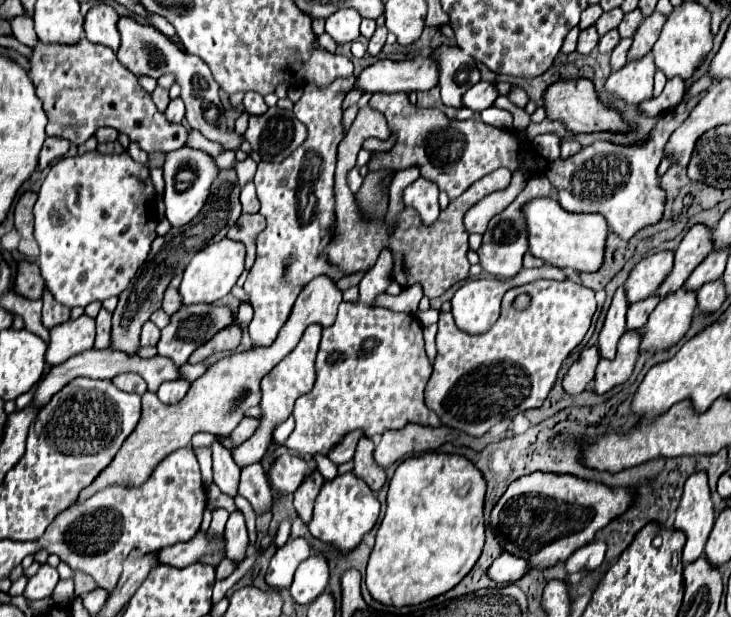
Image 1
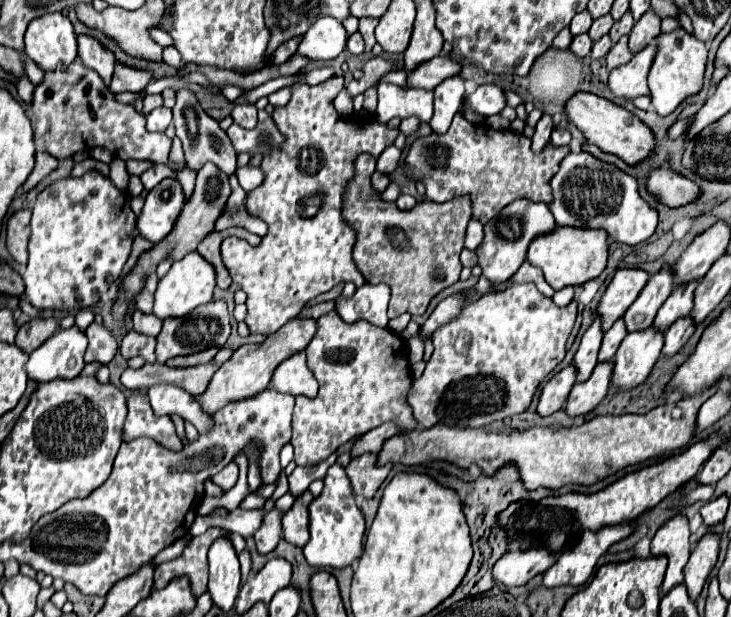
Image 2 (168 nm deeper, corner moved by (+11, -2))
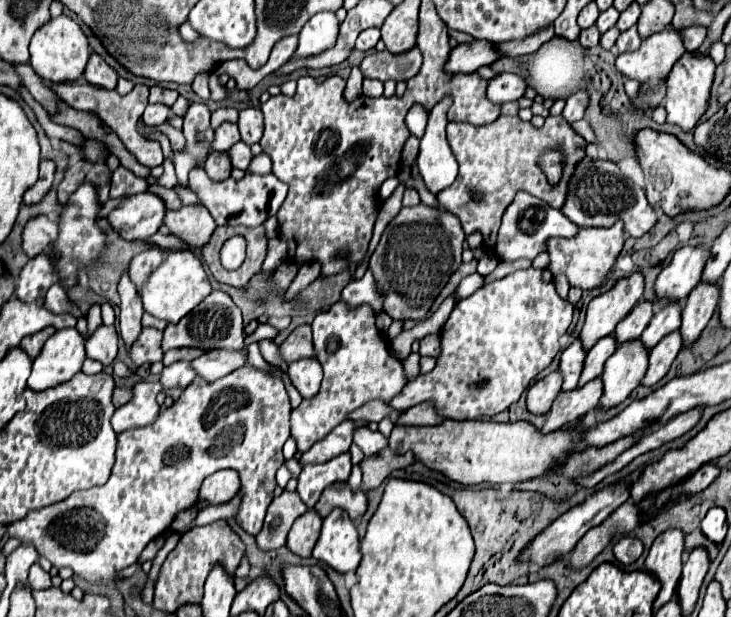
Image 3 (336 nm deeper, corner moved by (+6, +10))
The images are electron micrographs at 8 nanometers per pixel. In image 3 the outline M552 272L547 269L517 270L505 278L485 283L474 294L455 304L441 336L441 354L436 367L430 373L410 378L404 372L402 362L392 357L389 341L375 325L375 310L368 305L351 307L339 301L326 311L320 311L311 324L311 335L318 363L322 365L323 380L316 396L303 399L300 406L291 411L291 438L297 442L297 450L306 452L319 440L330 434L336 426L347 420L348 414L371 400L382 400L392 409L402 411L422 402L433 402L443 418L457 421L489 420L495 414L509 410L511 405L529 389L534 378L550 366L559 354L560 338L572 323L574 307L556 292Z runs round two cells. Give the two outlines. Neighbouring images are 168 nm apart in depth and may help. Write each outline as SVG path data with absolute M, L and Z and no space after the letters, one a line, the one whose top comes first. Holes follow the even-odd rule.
M547 269L517 270L505 278L485 283L474 294L455 304L441 336L441 354L430 373L410 378L400 393L387 401L387 406L402 411L422 402L433 402L443 418L457 421L489 420L495 414L509 410L529 389L534 378L550 366L559 354L560 338L572 323L574 307L556 292L552 272Z
M339 301L315 314L311 335L315 357L322 365L323 380L316 396L303 399L300 406L291 411L291 438L297 442L299 452L310 450L363 404L376 399L387 403L410 381L402 362L390 354L389 341L376 328L374 313L371 306L351 307Z

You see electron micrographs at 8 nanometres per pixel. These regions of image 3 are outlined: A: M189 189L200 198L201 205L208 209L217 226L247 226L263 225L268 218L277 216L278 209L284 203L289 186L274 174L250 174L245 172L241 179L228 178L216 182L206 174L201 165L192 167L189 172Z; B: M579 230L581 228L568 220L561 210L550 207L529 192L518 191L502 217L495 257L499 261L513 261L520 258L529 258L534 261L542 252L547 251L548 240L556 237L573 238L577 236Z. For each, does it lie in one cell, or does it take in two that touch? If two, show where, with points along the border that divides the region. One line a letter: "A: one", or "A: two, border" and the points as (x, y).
A: one
B: one

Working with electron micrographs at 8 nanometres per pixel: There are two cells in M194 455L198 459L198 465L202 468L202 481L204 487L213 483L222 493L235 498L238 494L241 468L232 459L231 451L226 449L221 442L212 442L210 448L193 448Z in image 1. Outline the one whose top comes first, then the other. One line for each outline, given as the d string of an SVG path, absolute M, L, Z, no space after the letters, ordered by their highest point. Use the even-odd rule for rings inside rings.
M220 441L212 442L210 451L213 454L212 483L218 486L222 493L235 498L238 494L241 468L232 459L231 451L226 449Z
M191 447L194 455L198 459L198 465L202 468L202 481L204 483L204 487L207 488L208 484L212 483L213 472L213 454L210 451L210 448L193 448Z

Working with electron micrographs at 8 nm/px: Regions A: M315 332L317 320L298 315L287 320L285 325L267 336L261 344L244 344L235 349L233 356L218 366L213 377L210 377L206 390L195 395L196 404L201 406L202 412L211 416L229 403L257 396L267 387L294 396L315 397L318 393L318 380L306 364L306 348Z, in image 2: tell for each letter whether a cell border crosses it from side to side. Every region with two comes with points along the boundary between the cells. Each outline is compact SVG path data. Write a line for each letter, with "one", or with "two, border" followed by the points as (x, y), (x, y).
A: two, border (305, 351), (297, 351), (283, 359), (272, 371), (269, 381), (270, 386)

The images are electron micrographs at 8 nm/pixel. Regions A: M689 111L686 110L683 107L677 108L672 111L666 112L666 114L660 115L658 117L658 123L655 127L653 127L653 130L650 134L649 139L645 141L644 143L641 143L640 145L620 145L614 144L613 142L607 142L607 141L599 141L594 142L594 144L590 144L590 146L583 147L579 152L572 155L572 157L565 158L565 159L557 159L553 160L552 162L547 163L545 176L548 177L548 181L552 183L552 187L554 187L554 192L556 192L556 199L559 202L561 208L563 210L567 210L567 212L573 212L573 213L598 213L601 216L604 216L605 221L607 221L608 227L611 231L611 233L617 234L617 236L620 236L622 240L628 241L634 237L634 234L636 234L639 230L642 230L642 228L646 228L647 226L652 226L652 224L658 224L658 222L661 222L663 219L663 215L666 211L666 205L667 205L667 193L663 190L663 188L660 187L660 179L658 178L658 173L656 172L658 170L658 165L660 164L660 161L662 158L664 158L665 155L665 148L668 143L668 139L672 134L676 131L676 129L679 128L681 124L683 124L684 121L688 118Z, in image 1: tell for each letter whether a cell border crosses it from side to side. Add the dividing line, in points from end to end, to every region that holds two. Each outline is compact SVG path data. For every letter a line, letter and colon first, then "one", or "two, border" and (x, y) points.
A: one

